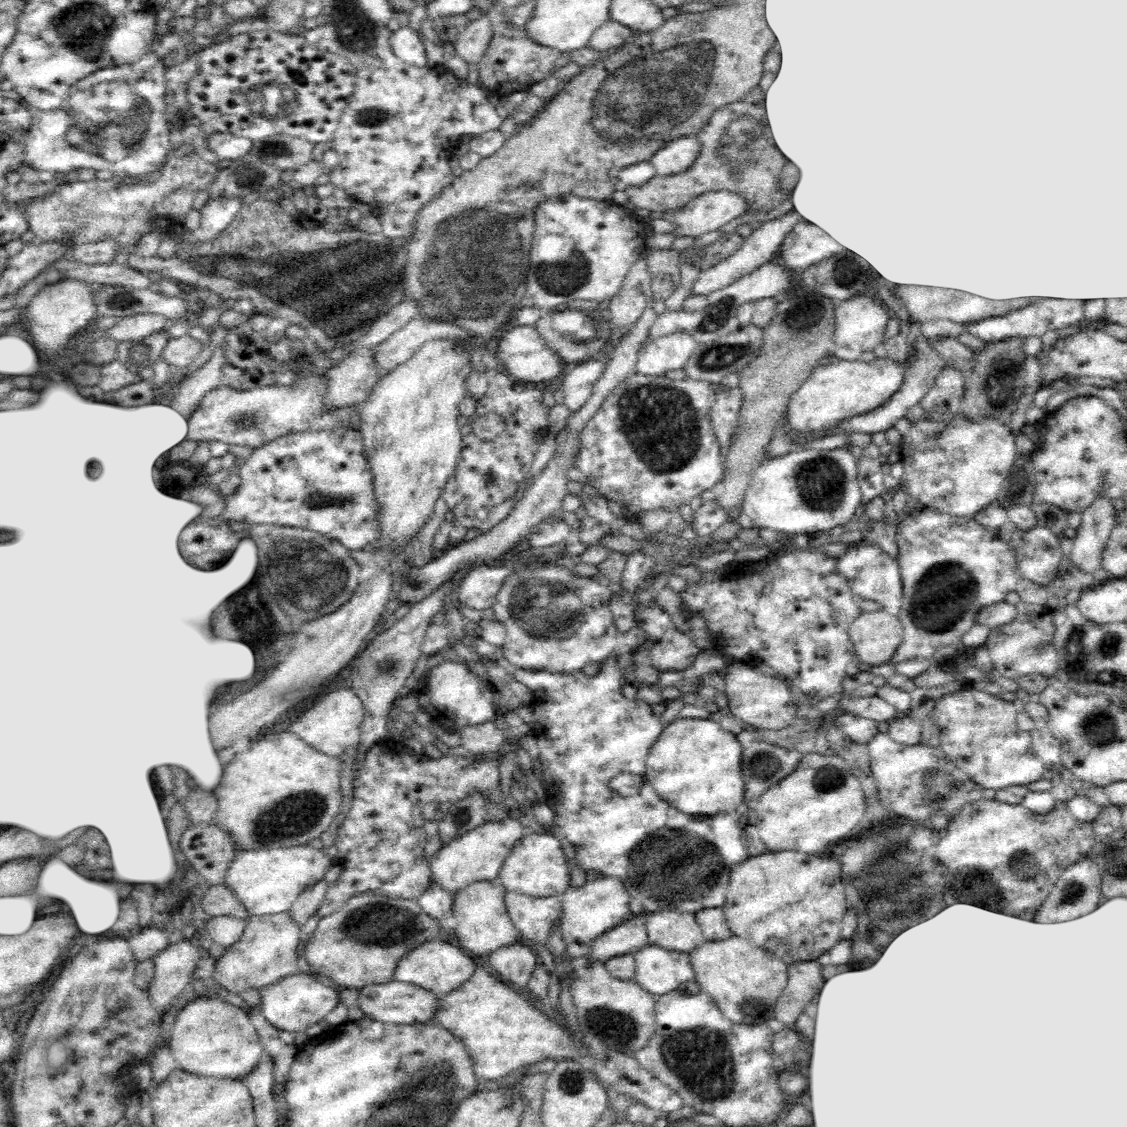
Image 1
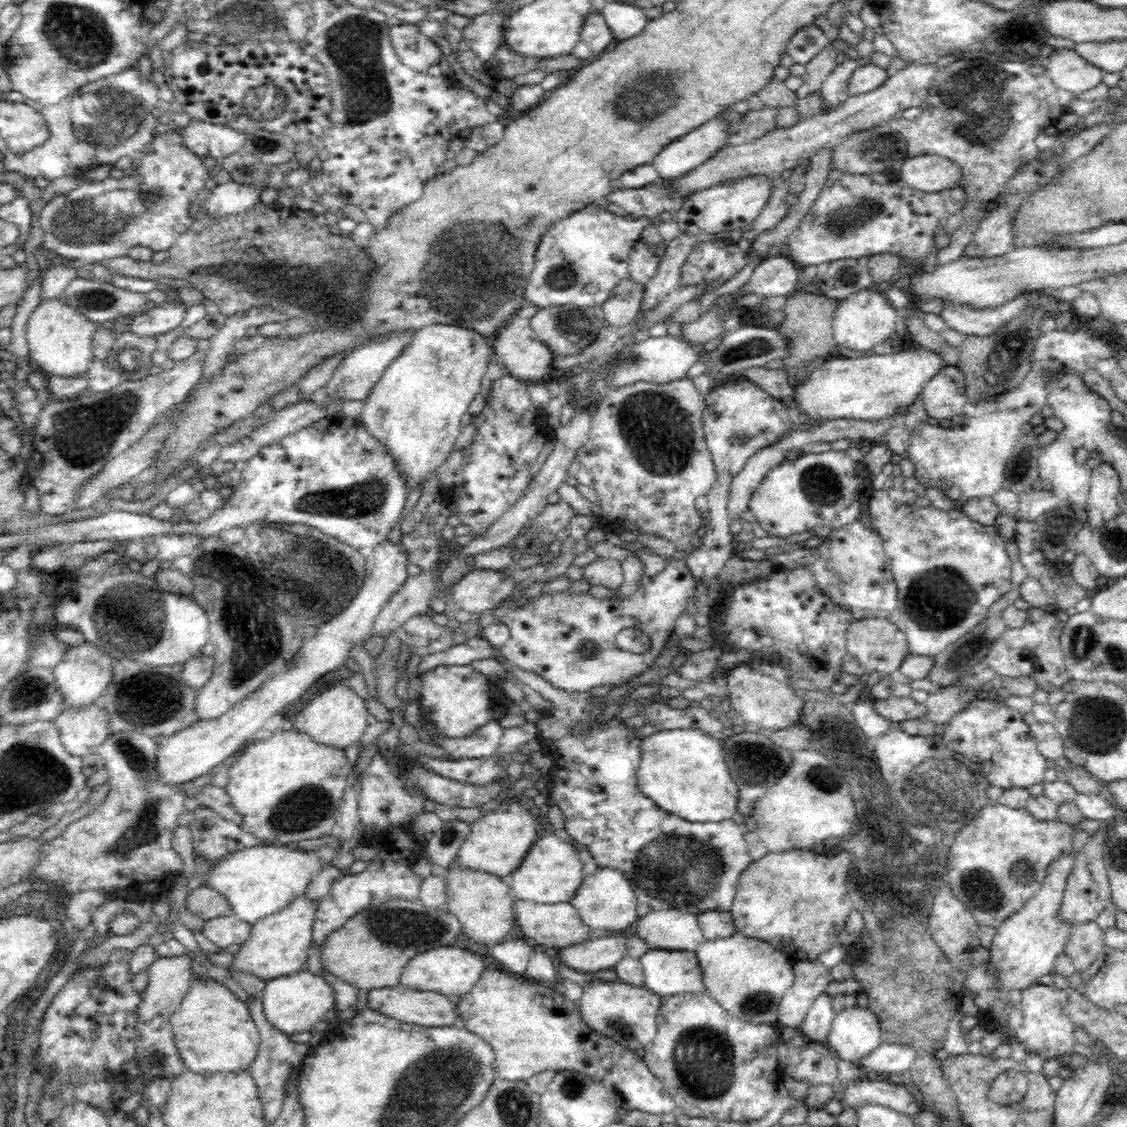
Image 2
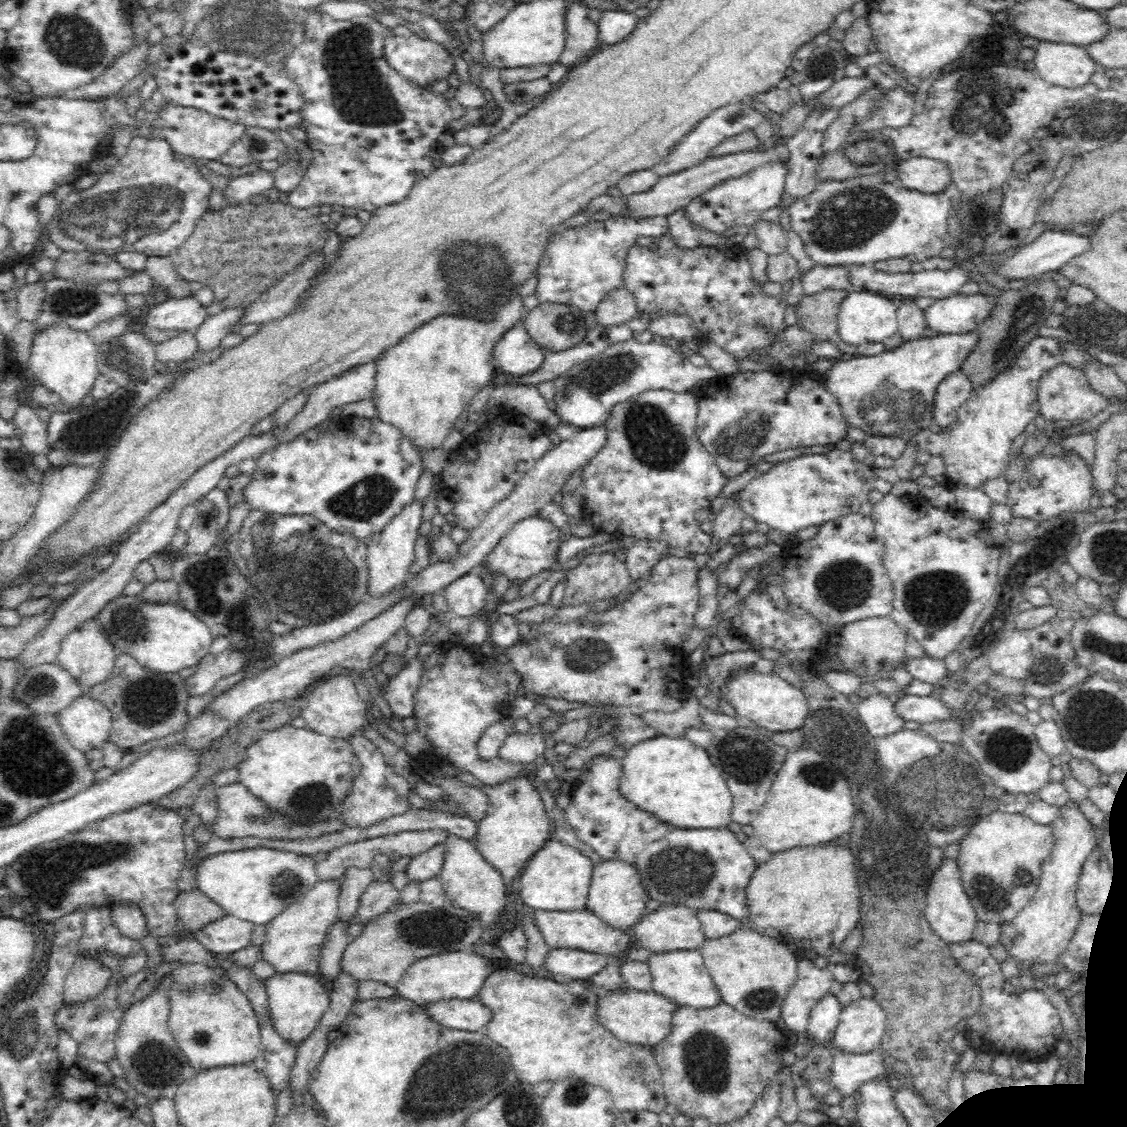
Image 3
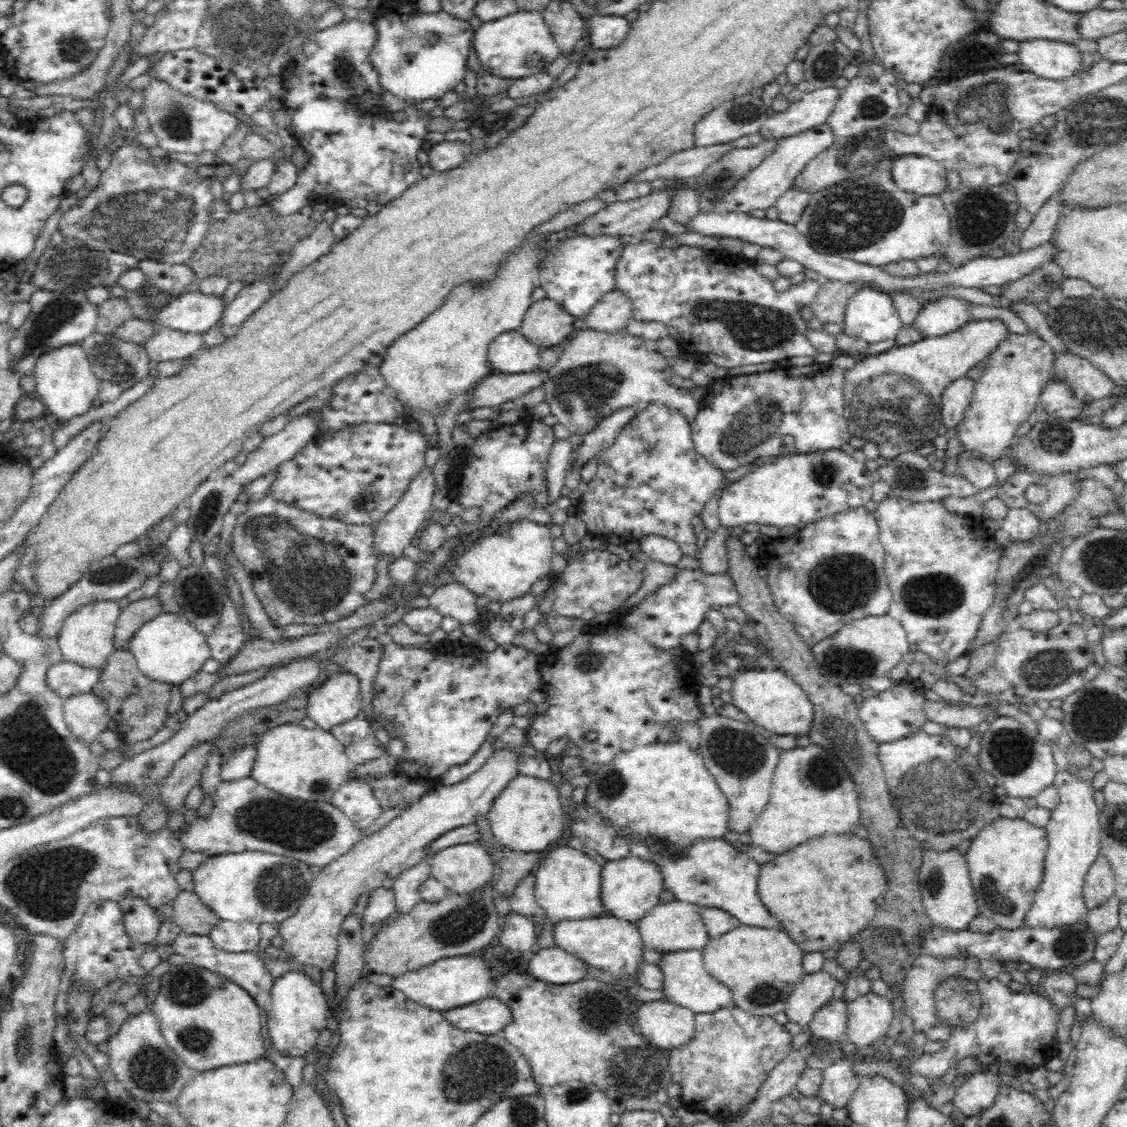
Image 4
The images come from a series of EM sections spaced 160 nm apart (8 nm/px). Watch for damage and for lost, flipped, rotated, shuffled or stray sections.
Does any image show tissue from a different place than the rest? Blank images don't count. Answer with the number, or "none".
none

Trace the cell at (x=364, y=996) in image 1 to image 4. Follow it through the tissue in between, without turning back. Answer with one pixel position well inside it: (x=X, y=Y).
(x=488, y=1017)

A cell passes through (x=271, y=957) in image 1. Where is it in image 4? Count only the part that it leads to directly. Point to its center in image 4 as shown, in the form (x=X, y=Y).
(x=311, y=937)

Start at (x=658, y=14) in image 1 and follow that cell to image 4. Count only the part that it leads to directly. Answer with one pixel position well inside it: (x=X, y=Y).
(x=606, y=32)

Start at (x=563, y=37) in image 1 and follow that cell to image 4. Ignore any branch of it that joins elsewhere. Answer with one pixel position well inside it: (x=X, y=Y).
(x=521, y=44)

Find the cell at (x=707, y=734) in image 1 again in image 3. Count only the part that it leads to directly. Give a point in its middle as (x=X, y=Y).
(x=668, y=776)

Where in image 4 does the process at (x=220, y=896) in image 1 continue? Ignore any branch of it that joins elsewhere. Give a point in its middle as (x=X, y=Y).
(x=189, y=912)

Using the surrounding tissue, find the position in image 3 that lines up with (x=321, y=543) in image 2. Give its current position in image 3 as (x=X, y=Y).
(x=321, y=543)

